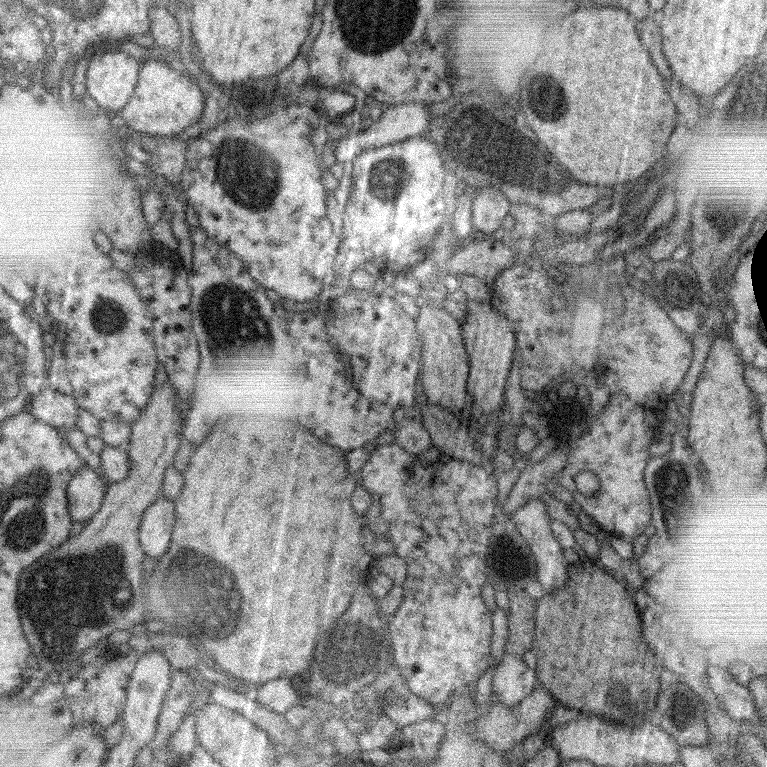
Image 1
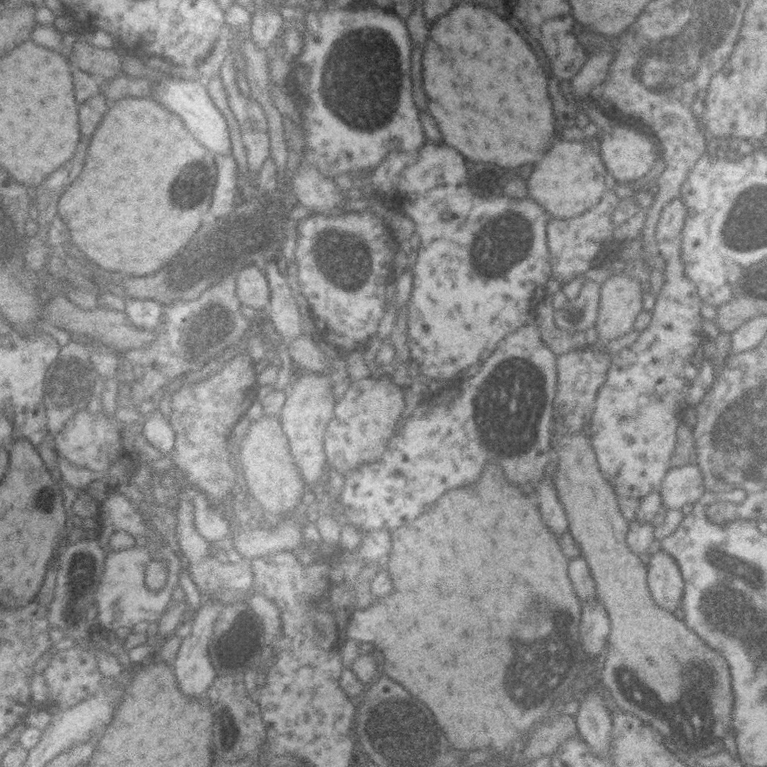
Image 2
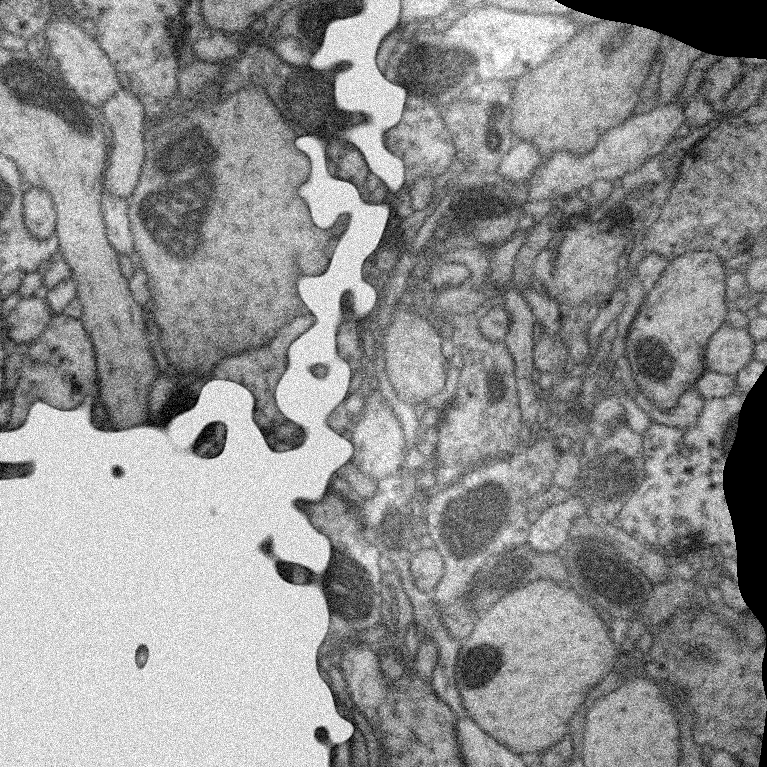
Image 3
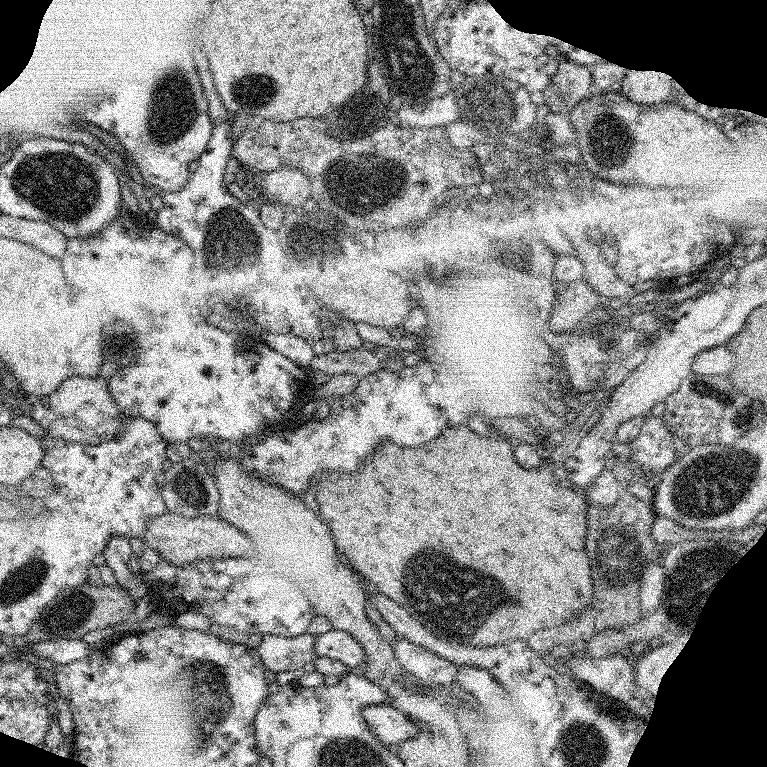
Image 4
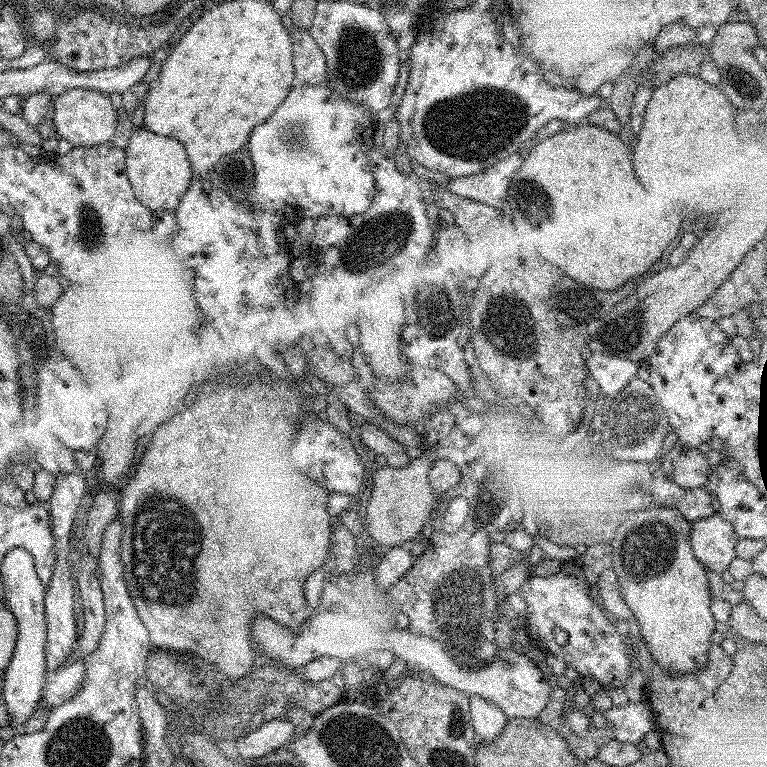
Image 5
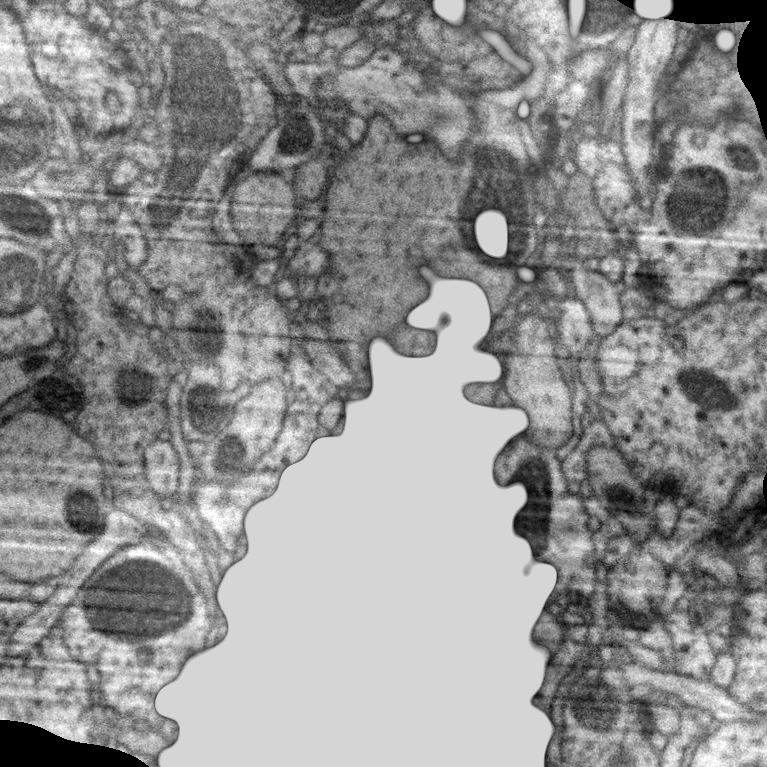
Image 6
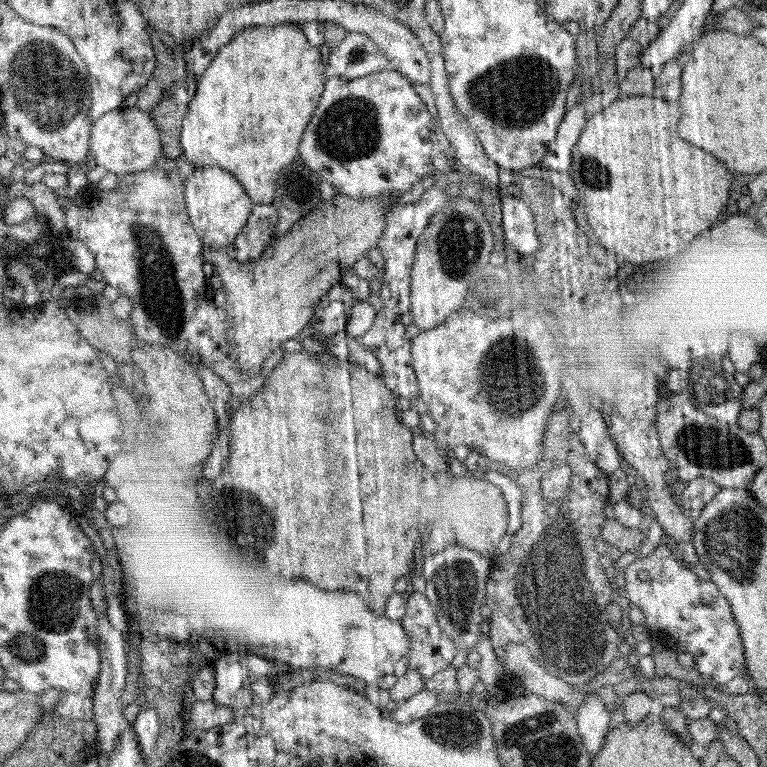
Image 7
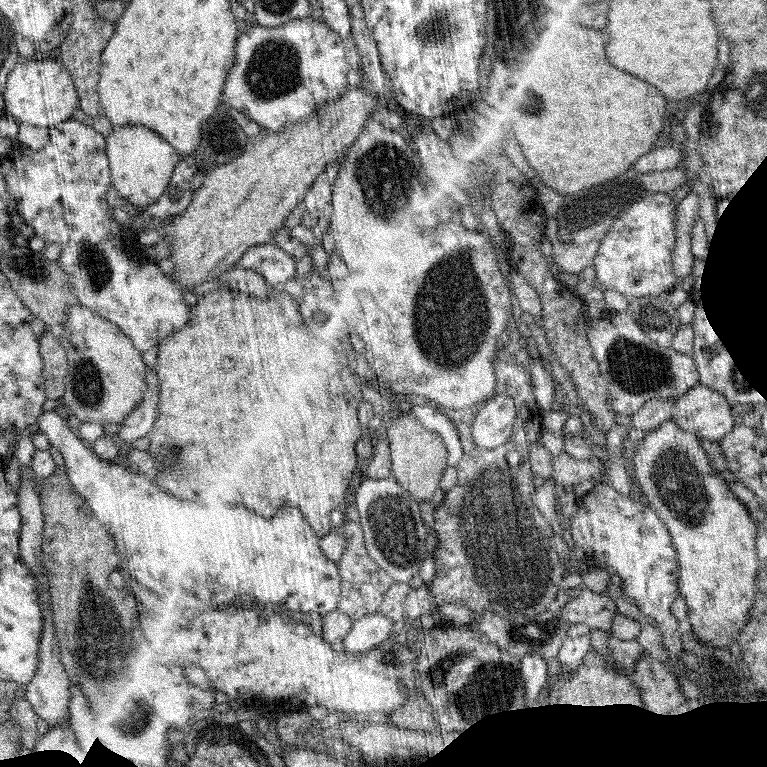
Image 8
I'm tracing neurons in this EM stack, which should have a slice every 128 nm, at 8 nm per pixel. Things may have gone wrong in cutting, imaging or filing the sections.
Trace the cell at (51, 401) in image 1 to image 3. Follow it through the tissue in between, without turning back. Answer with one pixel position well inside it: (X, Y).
(25, 322)

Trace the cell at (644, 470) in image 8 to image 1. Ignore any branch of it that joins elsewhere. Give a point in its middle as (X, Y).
(725, 419)

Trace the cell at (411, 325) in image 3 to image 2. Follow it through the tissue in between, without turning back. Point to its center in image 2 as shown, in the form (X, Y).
(270, 473)

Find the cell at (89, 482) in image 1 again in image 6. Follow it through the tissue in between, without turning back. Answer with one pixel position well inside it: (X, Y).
(655, 38)

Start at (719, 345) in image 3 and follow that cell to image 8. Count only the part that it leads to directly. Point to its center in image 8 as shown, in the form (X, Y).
(703, 412)

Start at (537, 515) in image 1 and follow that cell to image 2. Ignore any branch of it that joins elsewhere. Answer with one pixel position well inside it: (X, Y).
(195, 674)

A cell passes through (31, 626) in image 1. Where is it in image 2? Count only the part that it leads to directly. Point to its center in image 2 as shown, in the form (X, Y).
(657, 669)

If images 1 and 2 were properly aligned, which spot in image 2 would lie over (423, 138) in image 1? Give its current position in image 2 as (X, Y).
(314, 220)

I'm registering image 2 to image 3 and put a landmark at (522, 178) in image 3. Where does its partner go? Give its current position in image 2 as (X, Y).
(193, 677)

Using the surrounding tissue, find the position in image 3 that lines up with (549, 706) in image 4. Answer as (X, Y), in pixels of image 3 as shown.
(148, 73)

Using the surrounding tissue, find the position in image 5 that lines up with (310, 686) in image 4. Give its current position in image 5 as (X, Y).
(20, 476)

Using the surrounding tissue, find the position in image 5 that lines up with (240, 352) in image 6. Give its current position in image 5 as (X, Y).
(404, 369)

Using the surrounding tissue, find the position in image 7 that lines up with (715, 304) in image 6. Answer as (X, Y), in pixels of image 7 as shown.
(15, 502)

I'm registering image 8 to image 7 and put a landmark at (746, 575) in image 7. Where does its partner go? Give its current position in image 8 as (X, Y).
(686, 497)

